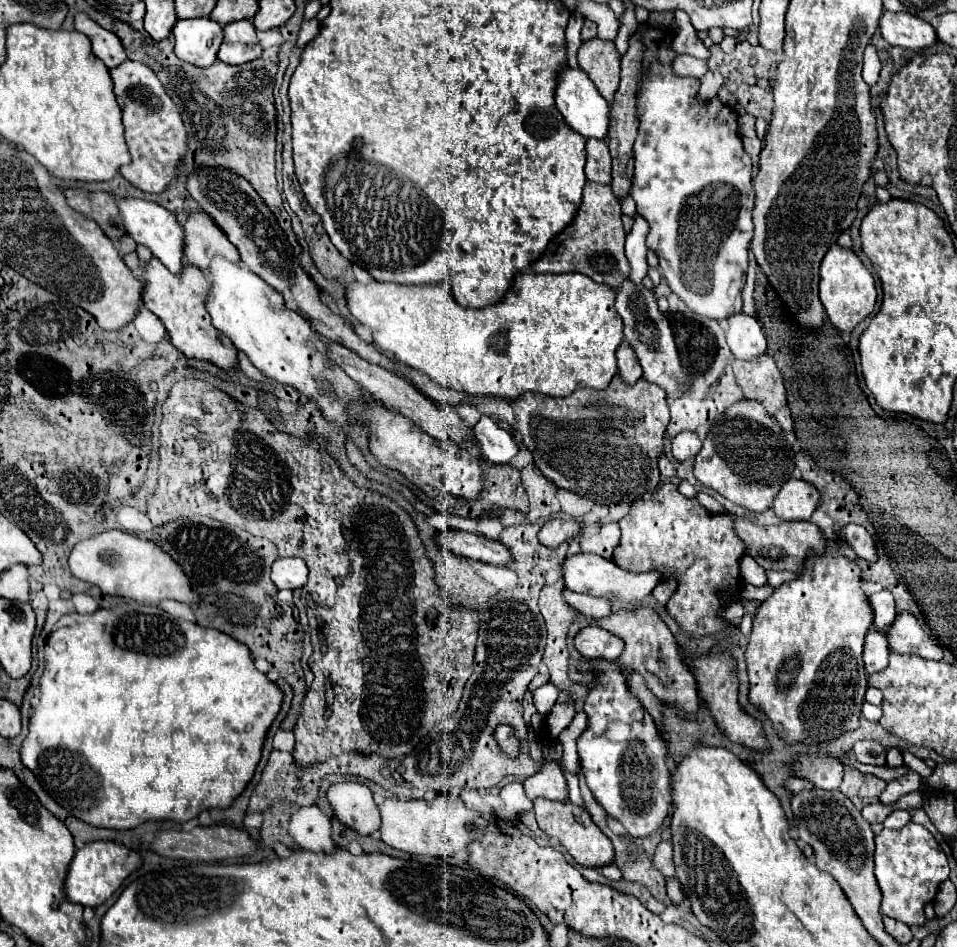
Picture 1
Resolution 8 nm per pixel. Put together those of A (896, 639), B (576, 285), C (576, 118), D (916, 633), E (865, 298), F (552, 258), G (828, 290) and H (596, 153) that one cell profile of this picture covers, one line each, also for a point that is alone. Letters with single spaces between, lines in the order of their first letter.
A D
B
C
E G
F
H

